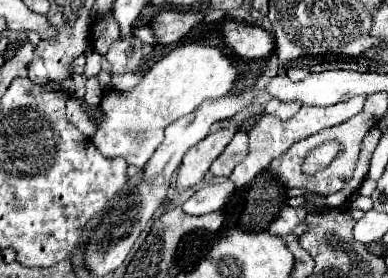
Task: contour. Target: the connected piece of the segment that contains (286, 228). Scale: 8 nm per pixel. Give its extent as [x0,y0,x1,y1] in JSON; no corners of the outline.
[269,205,307,237]

